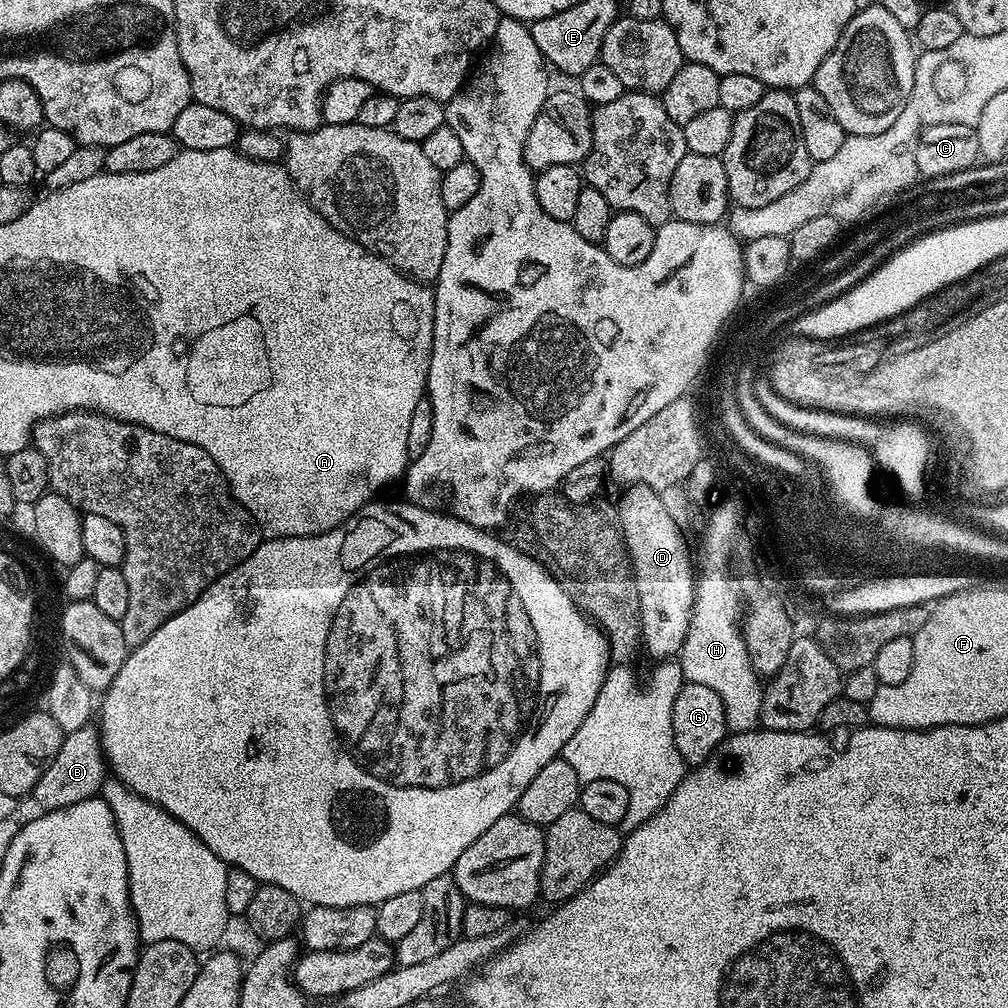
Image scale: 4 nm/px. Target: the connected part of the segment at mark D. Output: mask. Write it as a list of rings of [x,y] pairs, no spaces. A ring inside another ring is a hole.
[[[634,484],[620,500],[620,520],[618,527],[624,534],[624,544],[628,547],[628,555],[632,562],[632,578],[636,582],[638,606],[640,607],[640,639],[643,647],[653,656],[653,661],[671,660],[684,645],[686,634],[690,630],[690,618],[695,602],[696,578],[694,556],[688,553],[688,544],[676,525],[670,509],[655,488],[647,488],[644,484]]]

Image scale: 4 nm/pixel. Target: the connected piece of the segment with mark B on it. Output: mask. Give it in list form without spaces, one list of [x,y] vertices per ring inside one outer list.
[[[89,726],[65,735],[62,746],[58,746],[58,754],[54,754],[54,762],[46,766],[30,796],[36,799],[37,809],[53,812],[93,799],[103,789],[105,779],[106,761],[104,747],[100,745],[100,733],[95,727]]]

